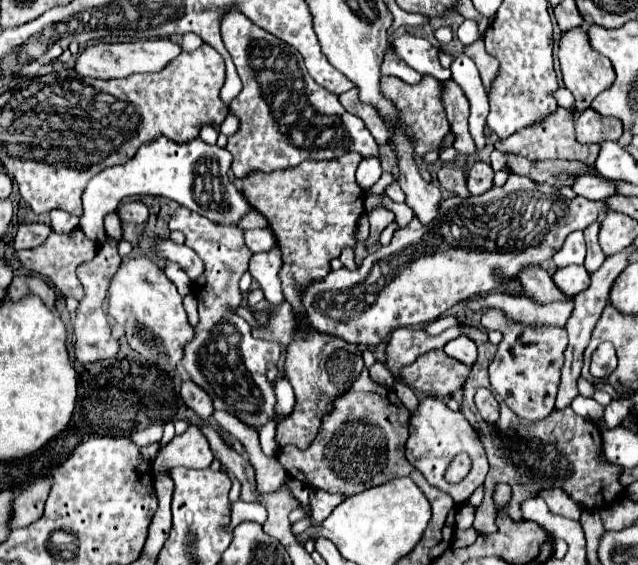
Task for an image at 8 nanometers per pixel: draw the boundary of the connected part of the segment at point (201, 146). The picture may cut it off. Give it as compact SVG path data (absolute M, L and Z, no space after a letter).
M199 137L177 143L171 139L155 139L139 147L137 155L123 165L109 167L95 175L83 193L81 229L89 239L103 243L103 217L113 213L125 197L131 195L161 195L179 205L219 223L223 227L237 227L237 223L253 209L245 195L229 181L231 153L217 145L207 145Z

